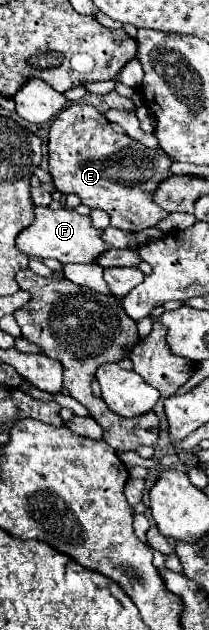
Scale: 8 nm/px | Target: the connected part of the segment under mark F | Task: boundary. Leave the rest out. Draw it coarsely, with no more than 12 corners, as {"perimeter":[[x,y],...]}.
{"perimeter":[[35,206],[29,258],[93,264],[111,248],[89,216]]}

